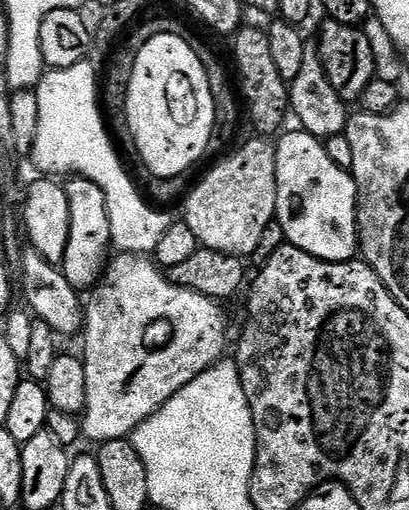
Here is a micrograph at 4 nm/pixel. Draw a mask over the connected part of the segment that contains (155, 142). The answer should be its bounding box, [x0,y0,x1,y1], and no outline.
[125,33,215,178]

